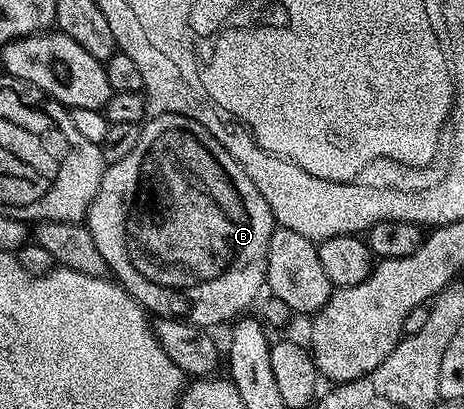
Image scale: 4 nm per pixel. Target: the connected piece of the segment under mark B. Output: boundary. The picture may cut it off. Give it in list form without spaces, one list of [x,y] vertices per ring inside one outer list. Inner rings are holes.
[[[161,111],[158,114],[158,117],[150,116],[141,125],[138,145],[124,159],[119,159],[119,163],[106,168],[103,179],[99,183],[99,191],[87,214],[91,239],[95,243],[95,247],[99,247],[99,255],[103,255],[103,259],[107,259],[107,267],[117,284],[122,285],[128,293],[136,294],[146,310],[158,309],[158,314],[181,317],[183,311],[177,306],[176,299],[161,293],[161,289],[170,289],[173,293],[185,289],[186,299],[193,301],[197,297],[197,285],[205,285],[210,281],[213,286],[209,289],[209,297],[211,300],[217,301],[217,305],[207,306],[205,313],[213,321],[227,320],[226,322],[228,322],[238,316],[237,309],[233,305],[251,304],[253,296],[265,285],[265,256],[275,228],[273,212],[271,207],[267,207],[267,199],[263,199],[263,195],[259,195],[259,187],[255,187],[255,183],[251,183],[251,179],[247,179],[247,171],[243,171],[243,167],[239,167],[239,163],[235,163],[235,159],[223,147],[223,143],[219,143],[219,139],[215,139],[215,135],[211,135],[211,131],[207,131],[207,127],[178,113]]]

